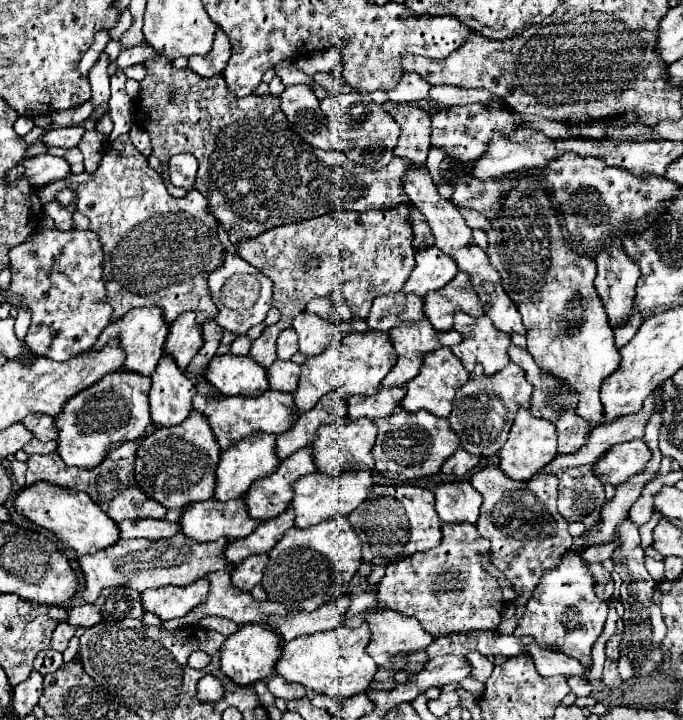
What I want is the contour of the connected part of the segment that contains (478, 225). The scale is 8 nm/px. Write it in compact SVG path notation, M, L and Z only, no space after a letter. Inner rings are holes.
M459 210L459 212L473 230L485 230L489 226L489 220L483 214L475 214L475 210Z

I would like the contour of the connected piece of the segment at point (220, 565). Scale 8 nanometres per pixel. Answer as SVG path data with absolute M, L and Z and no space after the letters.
M175 534L173 538L161 540L119 540L115 546L99 550L95 554L79 556L77 564L85 576L85 588L81 592L83 602L95 602L103 588L111 586L129 586L135 590L161 588L161 586L187 586L203 578L209 572L223 570L227 564L219 558L227 546L227 538L219 538L211 544L197 544L185 534Z

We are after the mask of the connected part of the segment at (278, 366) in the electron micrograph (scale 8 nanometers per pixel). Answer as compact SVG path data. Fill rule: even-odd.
M277 360L271 368L267 368L267 380L269 380L271 390L293 392L299 382L299 366L293 364L291 360L287 362Z

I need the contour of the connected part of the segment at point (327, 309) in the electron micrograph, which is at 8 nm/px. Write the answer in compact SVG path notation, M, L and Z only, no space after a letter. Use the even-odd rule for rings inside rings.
M331 298L311 300L311 302L307 304L307 312L315 312L319 318L335 318L335 314L337 314Z

